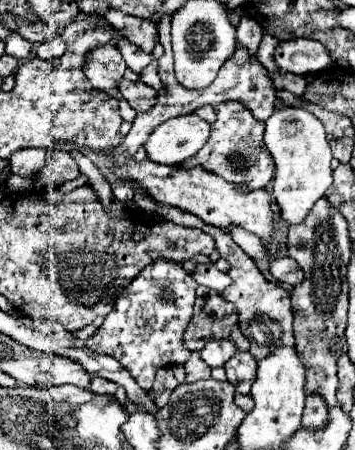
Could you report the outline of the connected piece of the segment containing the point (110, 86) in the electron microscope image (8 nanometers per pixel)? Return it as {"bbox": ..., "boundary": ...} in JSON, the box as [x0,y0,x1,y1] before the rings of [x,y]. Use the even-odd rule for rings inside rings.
{"bbox":[83,46,127,100],"boundary":[[[99,46],[99,50],[87,53],[83,72],[95,90],[122,100],[121,94],[117,94],[115,90],[115,82],[124,76],[125,68],[127,66],[115,46]]]}

